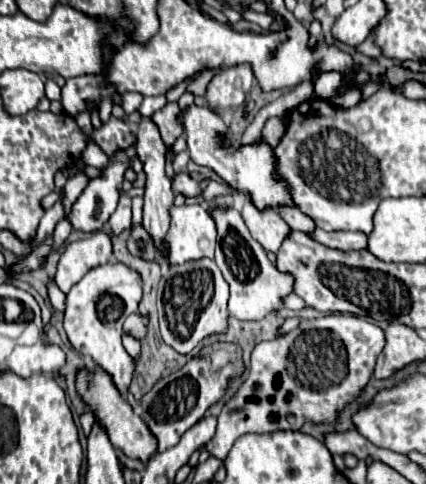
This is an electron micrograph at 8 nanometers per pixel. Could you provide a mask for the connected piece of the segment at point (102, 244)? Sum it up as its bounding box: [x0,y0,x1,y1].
[56,232,112,292]

